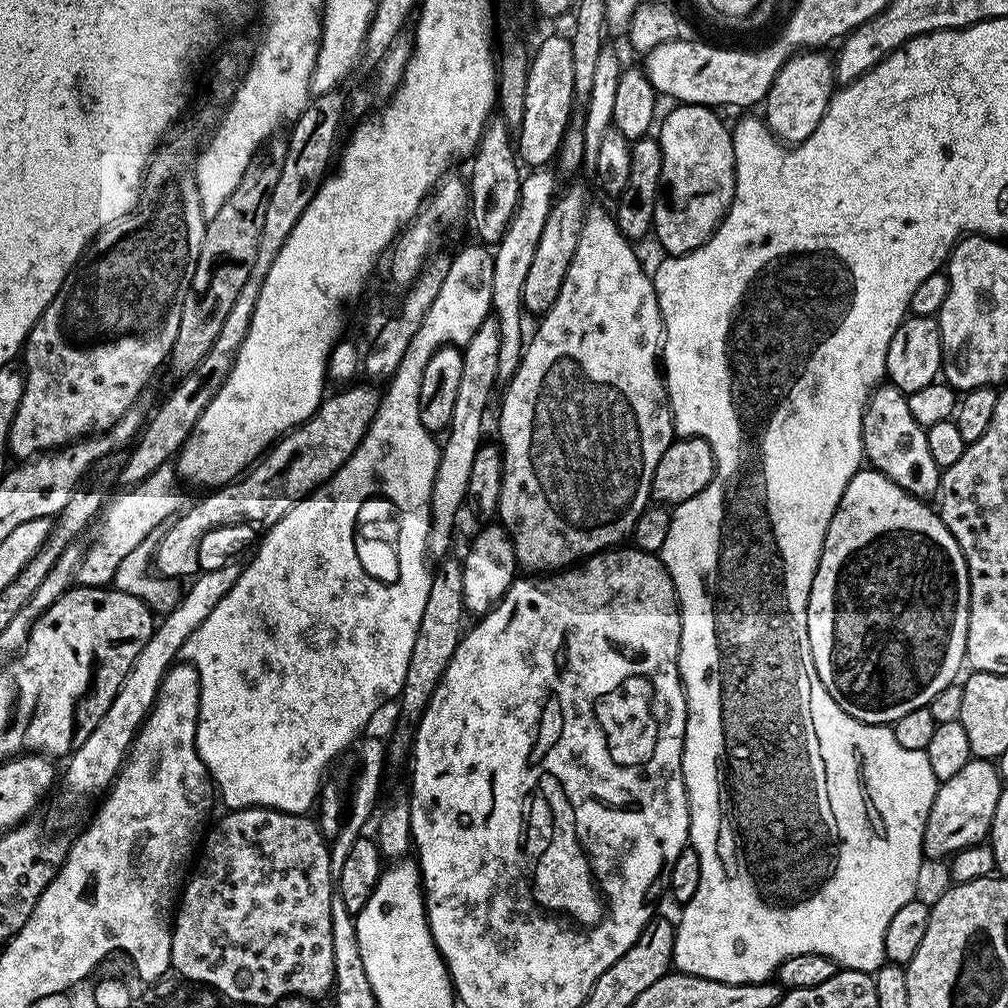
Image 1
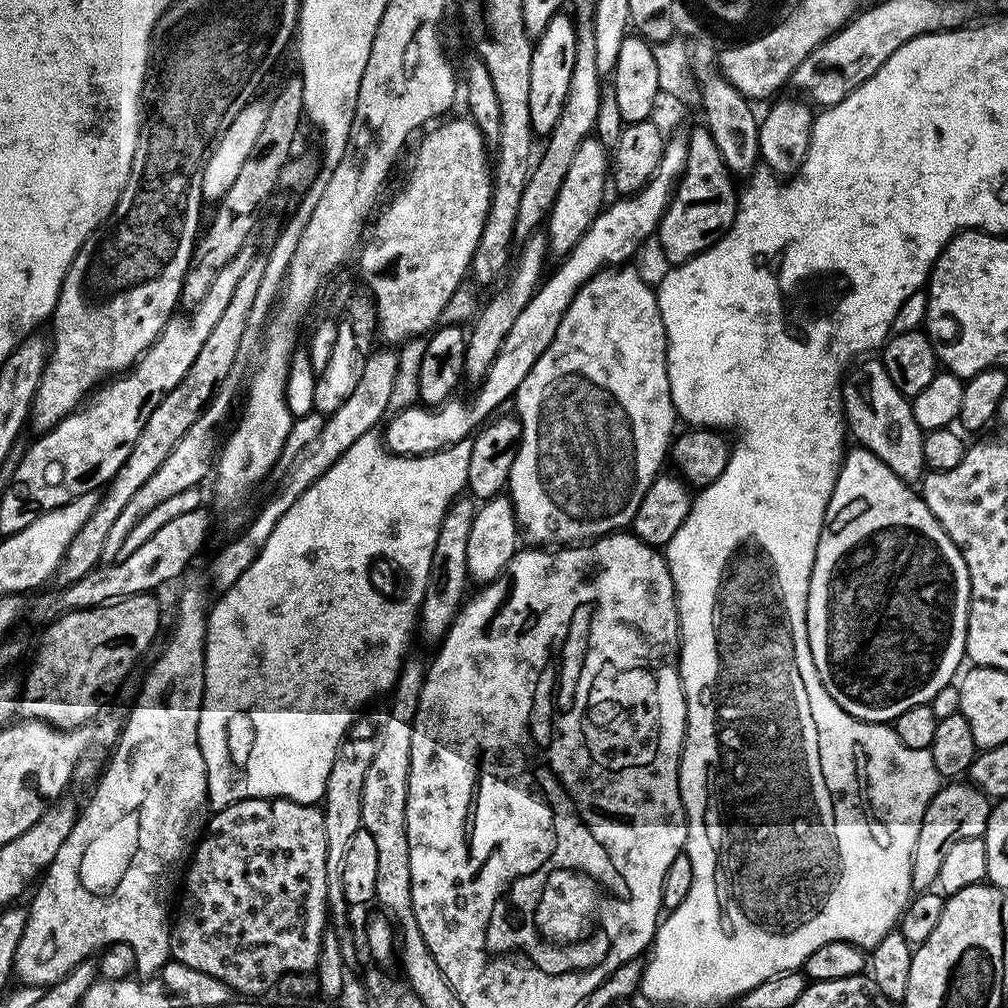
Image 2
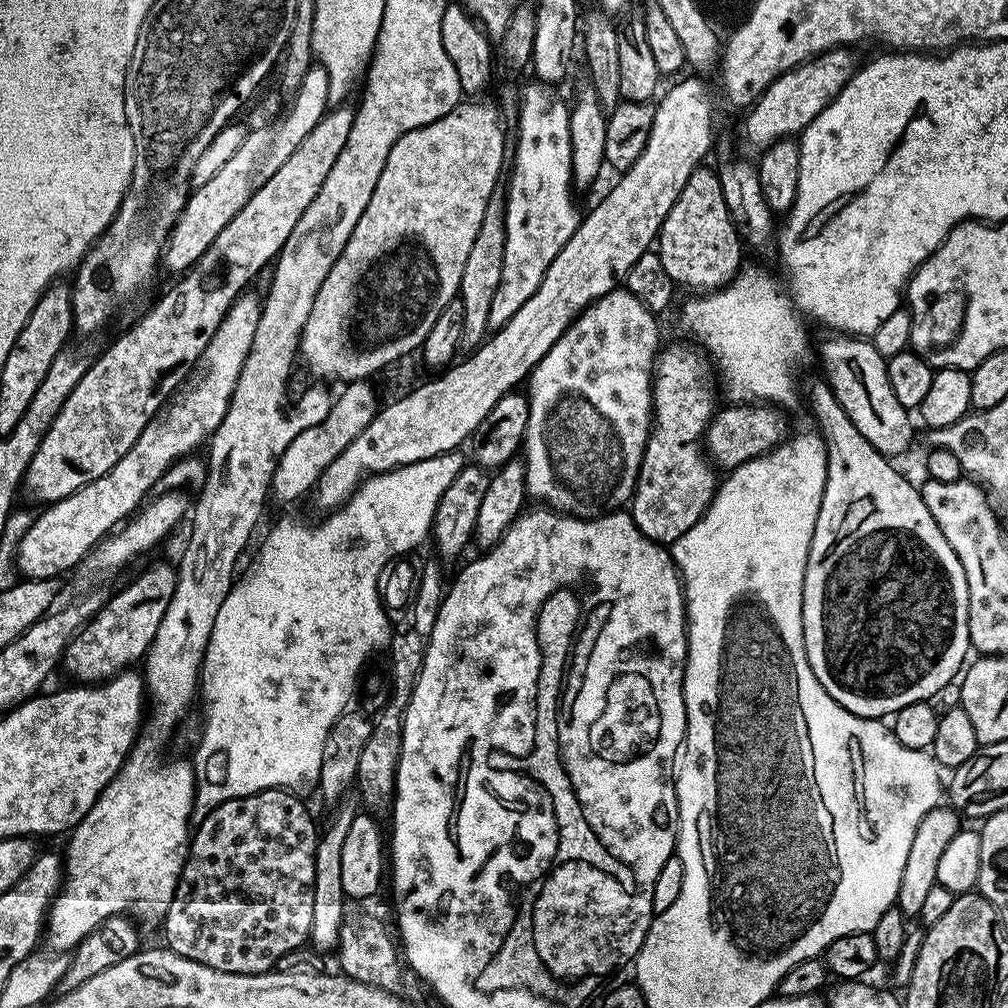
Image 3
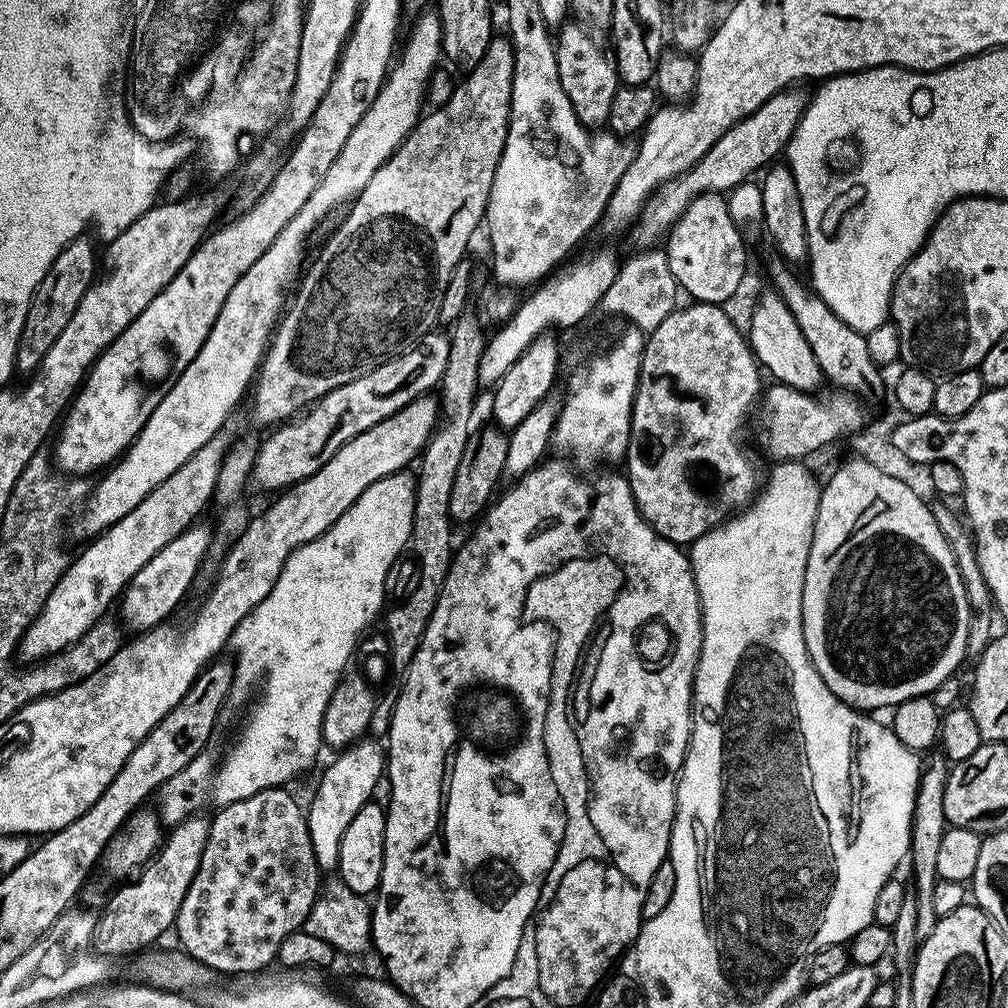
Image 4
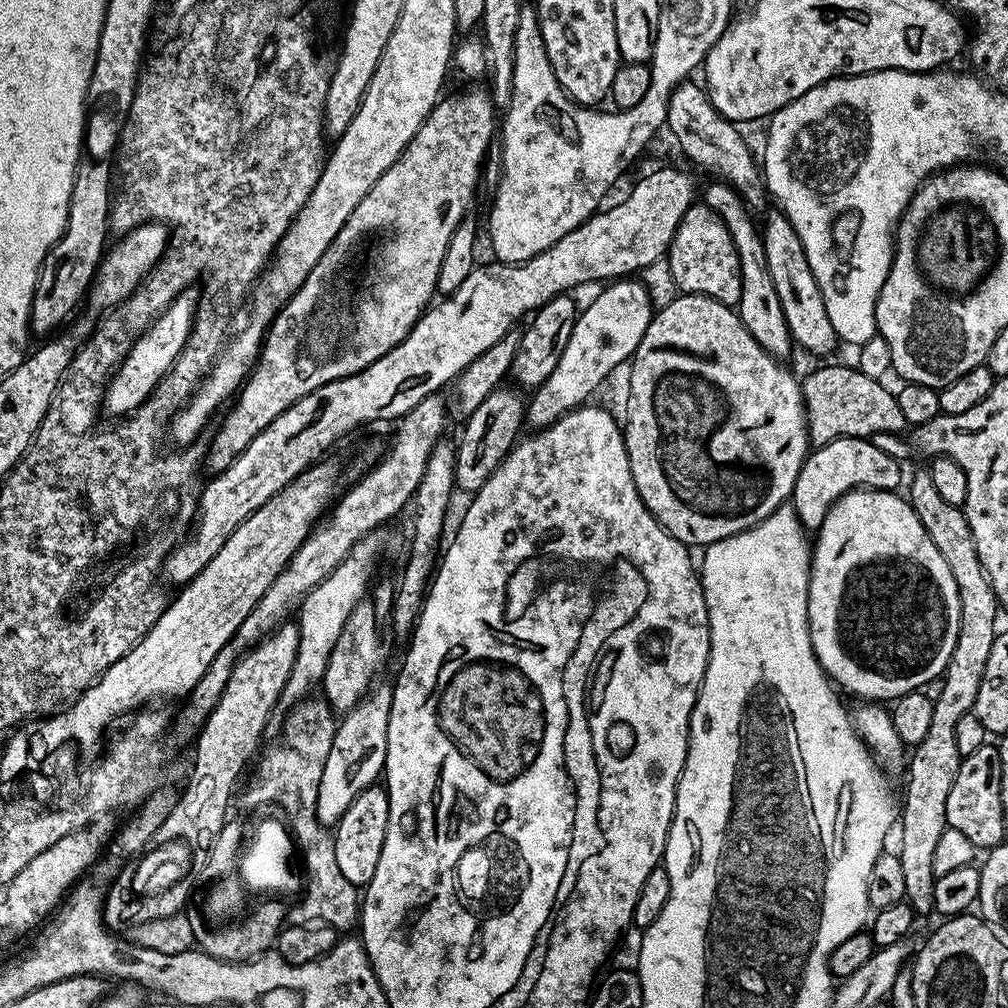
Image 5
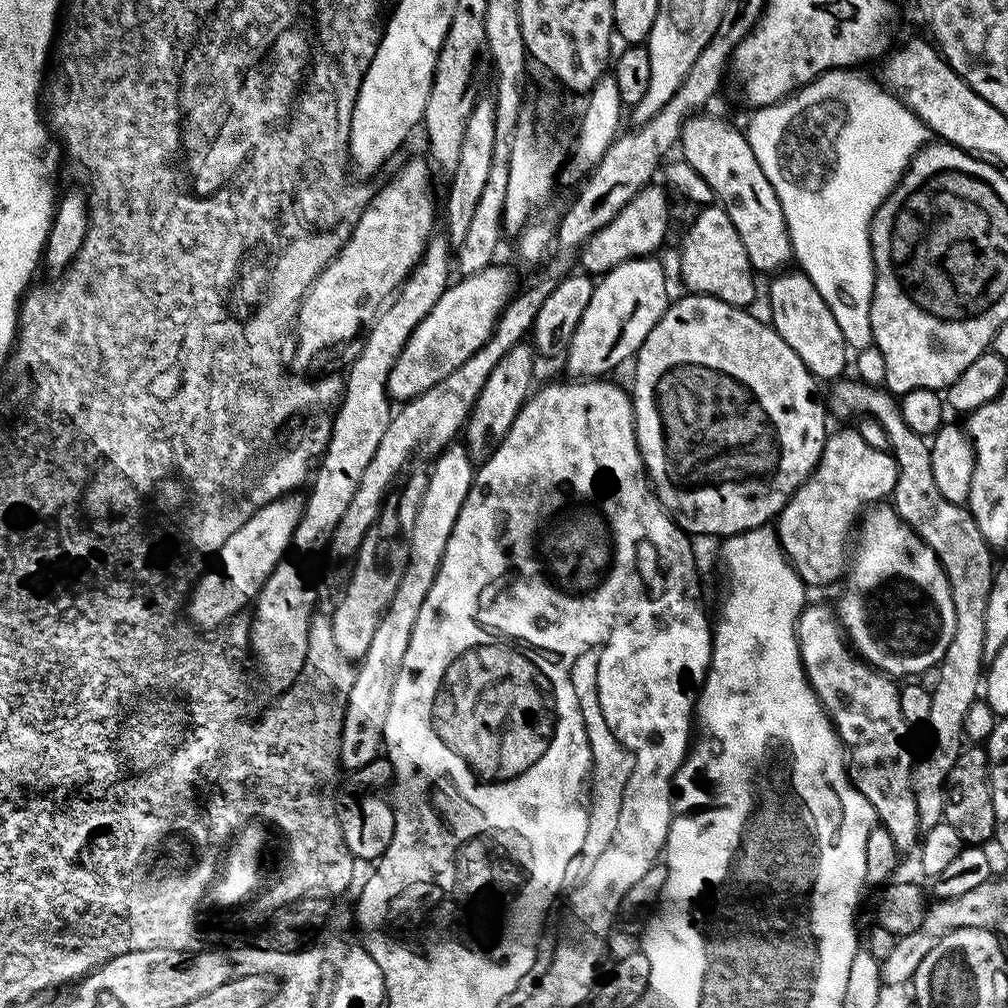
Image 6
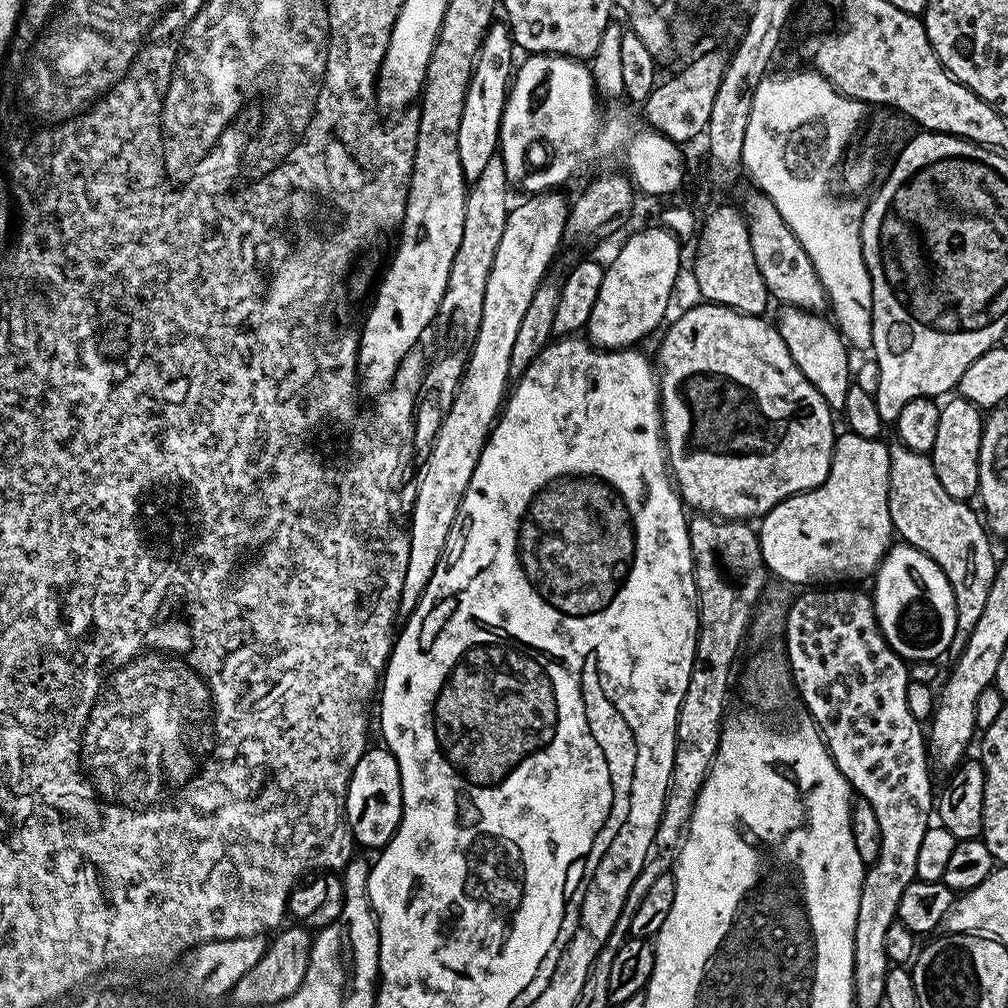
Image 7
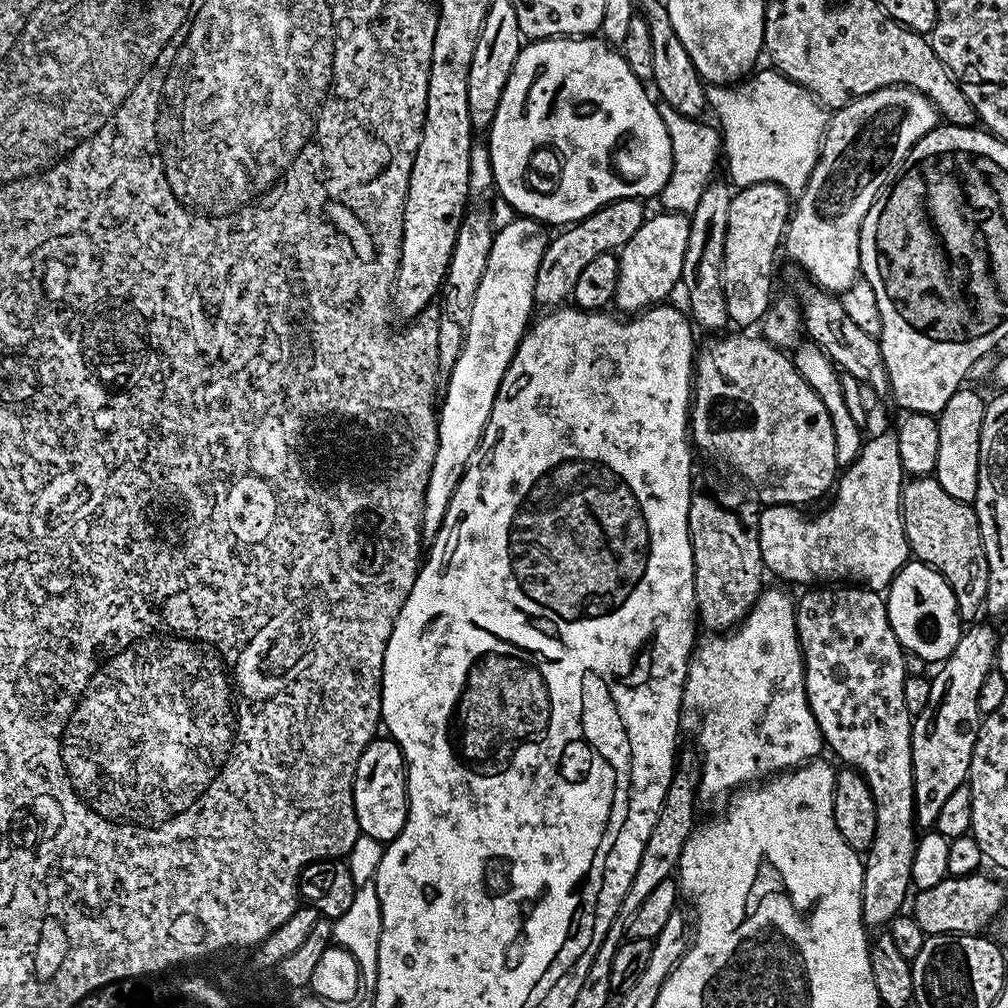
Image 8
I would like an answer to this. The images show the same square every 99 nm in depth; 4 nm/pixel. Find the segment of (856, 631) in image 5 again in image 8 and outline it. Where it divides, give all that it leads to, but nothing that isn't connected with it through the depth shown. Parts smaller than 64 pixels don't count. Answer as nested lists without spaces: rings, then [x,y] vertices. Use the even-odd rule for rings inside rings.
[[[909,559],[898,570],[886,589],[890,626],[900,647],[918,654],[928,662],[943,662],[958,646],[962,621],[956,609],[956,599],[948,583],[921,560]]]

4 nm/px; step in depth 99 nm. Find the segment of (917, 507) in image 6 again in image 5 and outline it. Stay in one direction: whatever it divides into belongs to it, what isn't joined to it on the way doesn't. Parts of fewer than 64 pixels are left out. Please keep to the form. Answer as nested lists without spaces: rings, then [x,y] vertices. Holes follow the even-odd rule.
[[[828,364],[808,377],[803,377],[802,391],[804,394],[804,415],[808,418],[808,438],[813,445],[819,446],[843,436],[871,438],[876,432],[905,431],[906,425],[902,418],[902,409],[898,407],[896,392],[887,388],[887,383],[866,378],[859,367],[847,368],[844,364]],[[920,470],[915,473],[913,478],[913,484],[906,490],[907,499],[912,505],[914,514],[918,514],[918,522],[922,522],[922,526],[926,526],[926,534],[930,534],[930,542],[934,542],[934,546],[938,546],[938,554],[942,554],[942,558],[946,558],[946,566],[950,566],[950,574],[954,574],[954,582],[958,586],[958,602],[960,603],[960,617],[958,618],[958,642],[954,642],[954,654],[950,654],[950,662],[944,667],[944,691],[938,701],[932,702],[934,706],[934,715],[932,715],[930,721],[930,730],[926,733],[926,738],[922,738],[922,742],[918,742],[910,752],[910,759],[906,764],[906,777],[908,781],[904,784],[904,804],[902,800],[902,807],[898,812],[898,832],[900,828],[900,848],[898,847],[898,855],[902,862],[902,871],[906,881],[906,900],[907,903],[912,905],[913,913],[917,917],[924,916],[927,912],[933,911],[932,899],[934,898],[934,882],[936,876],[934,875],[934,849],[938,846],[938,841],[942,838],[942,834],[949,828],[948,819],[946,818],[946,798],[950,798],[950,789],[954,787],[954,778],[958,778],[958,770],[960,769],[961,754],[958,750],[958,742],[956,741],[958,721],[962,718],[962,714],[973,711],[976,707],[976,699],[978,698],[978,686],[982,686],[982,674],[986,674],[986,661],[990,659],[990,646],[994,646],[998,635],[998,627],[996,628],[996,608],[998,609],[998,601],[994,590],[990,586],[988,581],[988,575],[984,572],[982,562],[978,558],[978,550],[974,546],[974,534],[970,530],[968,525],[968,519],[964,516],[964,509],[959,504],[951,504],[950,502],[944,501],[943,498],[938,495],[938,490],[930,482],[930,474],[926,470]]]

